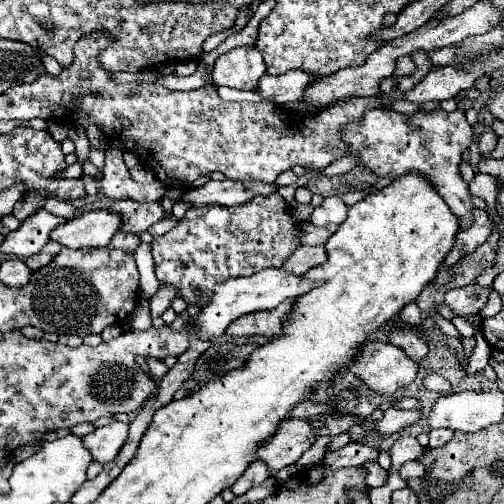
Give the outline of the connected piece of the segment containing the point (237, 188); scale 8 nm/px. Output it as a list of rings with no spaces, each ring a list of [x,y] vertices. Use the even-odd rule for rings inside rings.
[[[223,180],[223,182],[207,182],[199,188],[189,190],[183,200],[193,206],[205,206],[205,204],[221,204],[221,206],[239,206],[241,202],[249,202],[255,196],[267,196],[275,194],[275,184],[265,184],[259,180],[251,182],[239,182],[239,180]]]

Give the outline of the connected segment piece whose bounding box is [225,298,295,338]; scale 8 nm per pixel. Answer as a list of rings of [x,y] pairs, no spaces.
[[[295,298],[279,304],[273,310],[263,310],[263,312],[251,312],[241,318],[237,318],[229,328],[227,336],[265,336],[265,338],[275,338],[283,332],[283,322],[289,318],[291,310],[295,306]]]

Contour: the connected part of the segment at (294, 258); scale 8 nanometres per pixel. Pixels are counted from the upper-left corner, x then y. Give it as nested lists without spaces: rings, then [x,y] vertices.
[[[299,246],[283,264],[283,268],[293,274],[305,274],[307,270],[323,264],[325,260],[327,260],[325,246]]]

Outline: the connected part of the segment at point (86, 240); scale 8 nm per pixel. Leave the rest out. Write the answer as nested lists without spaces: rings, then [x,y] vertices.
[[[91,210],[57,226],[51,232],[51,240],[73,250],[103,248],[111,242],[111,236],[115,236],[117,230],[121,230],[121,214],[111,210]]]

